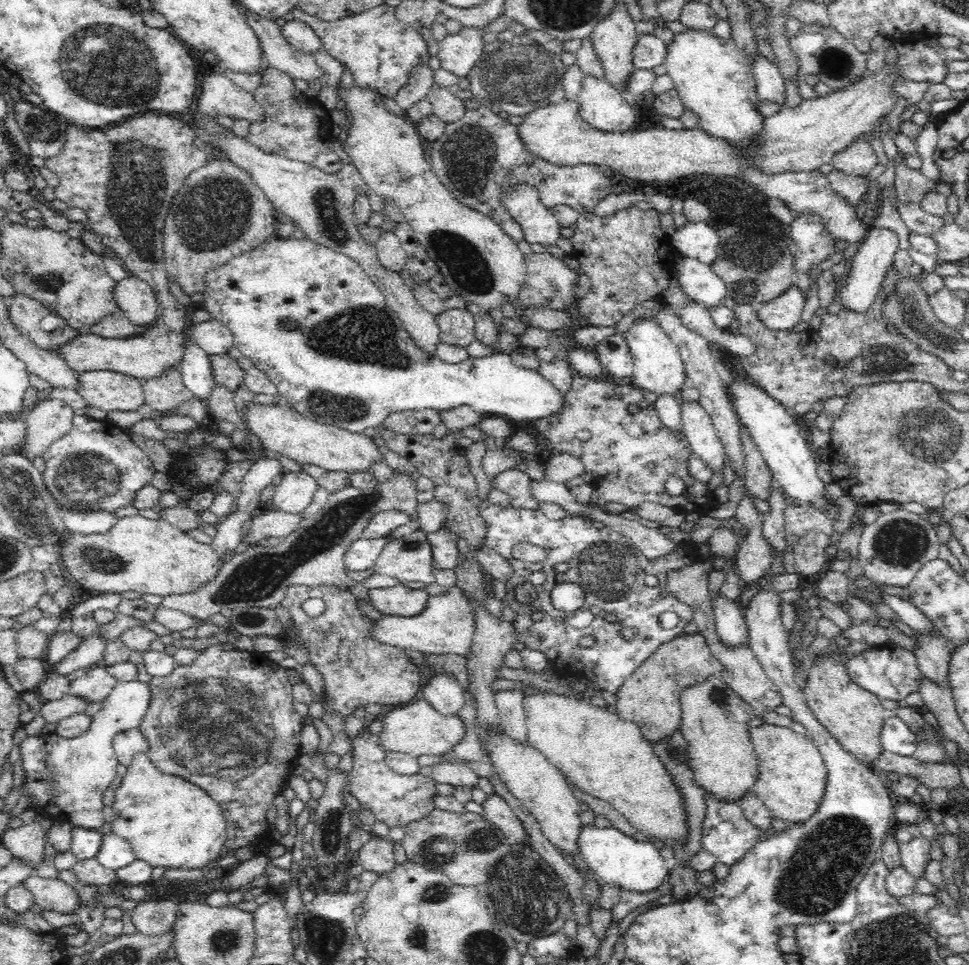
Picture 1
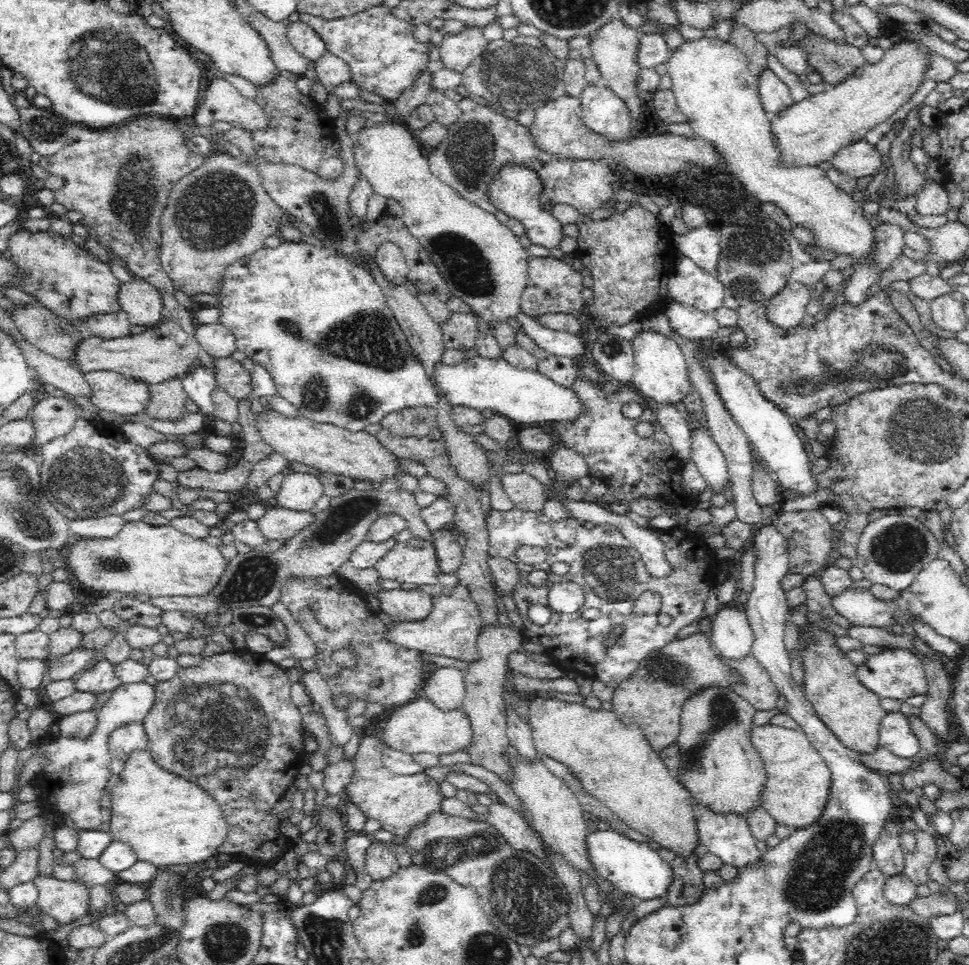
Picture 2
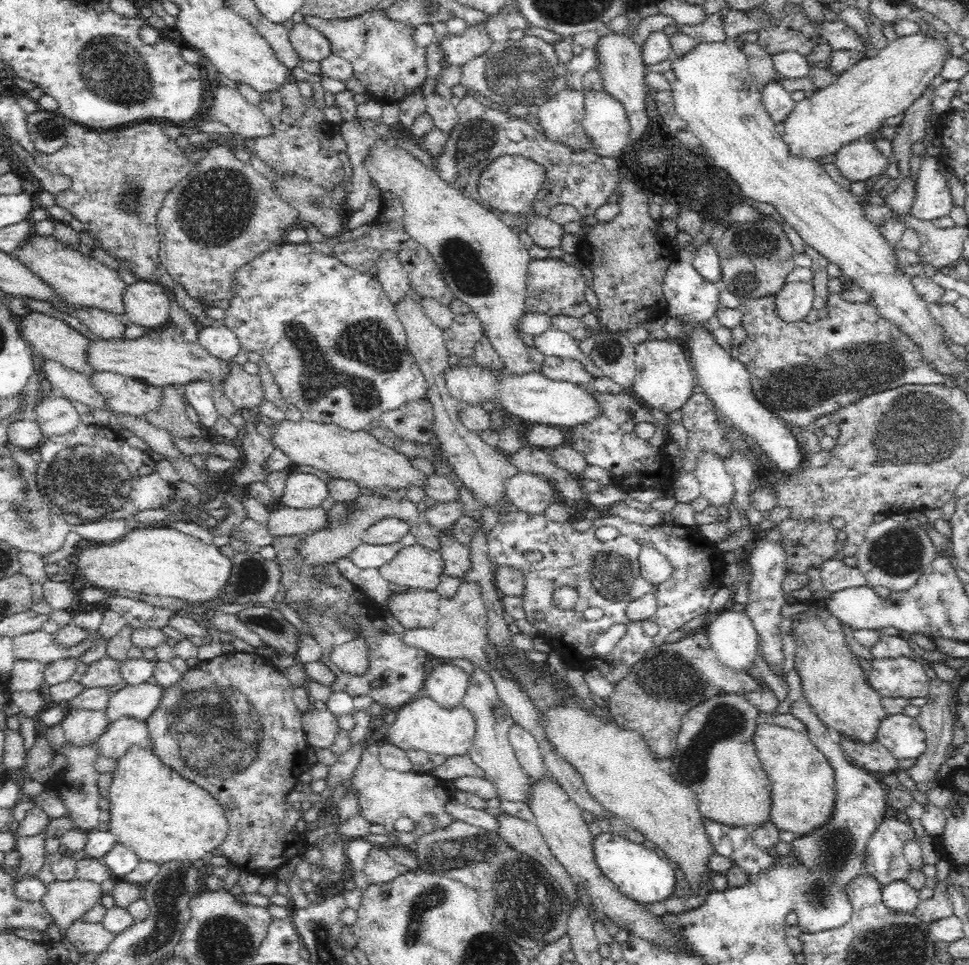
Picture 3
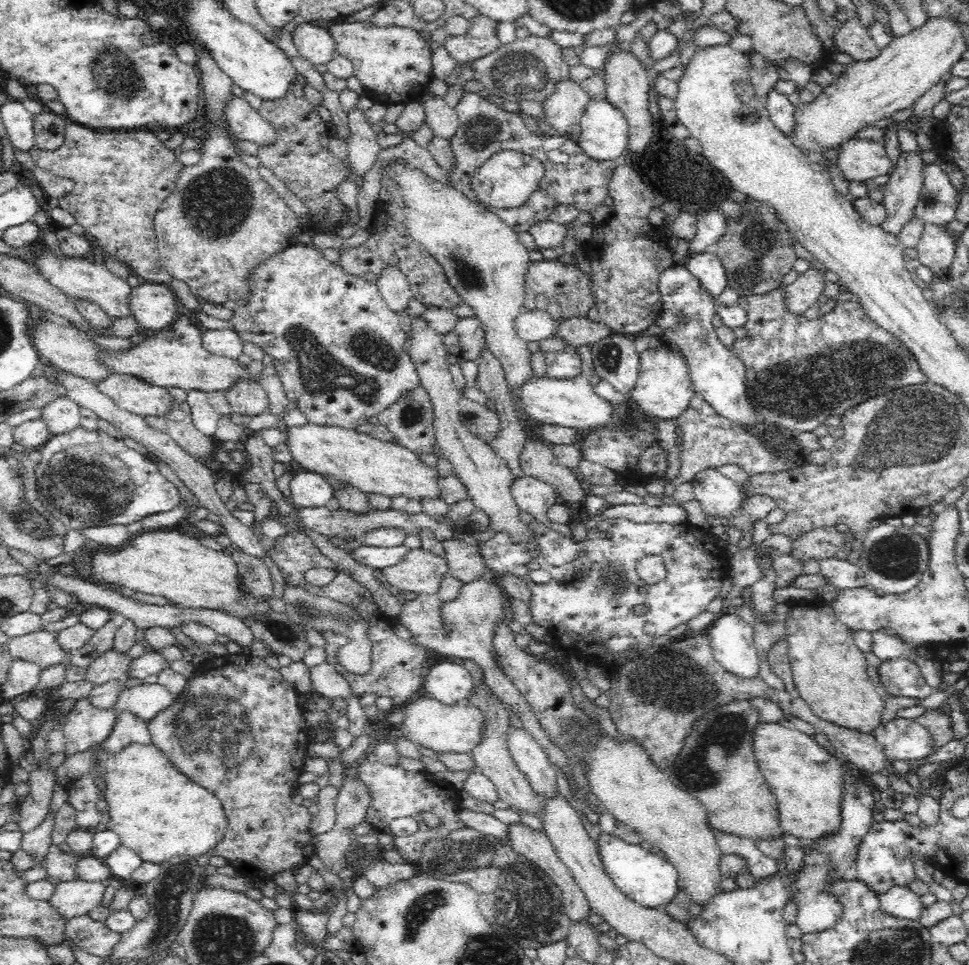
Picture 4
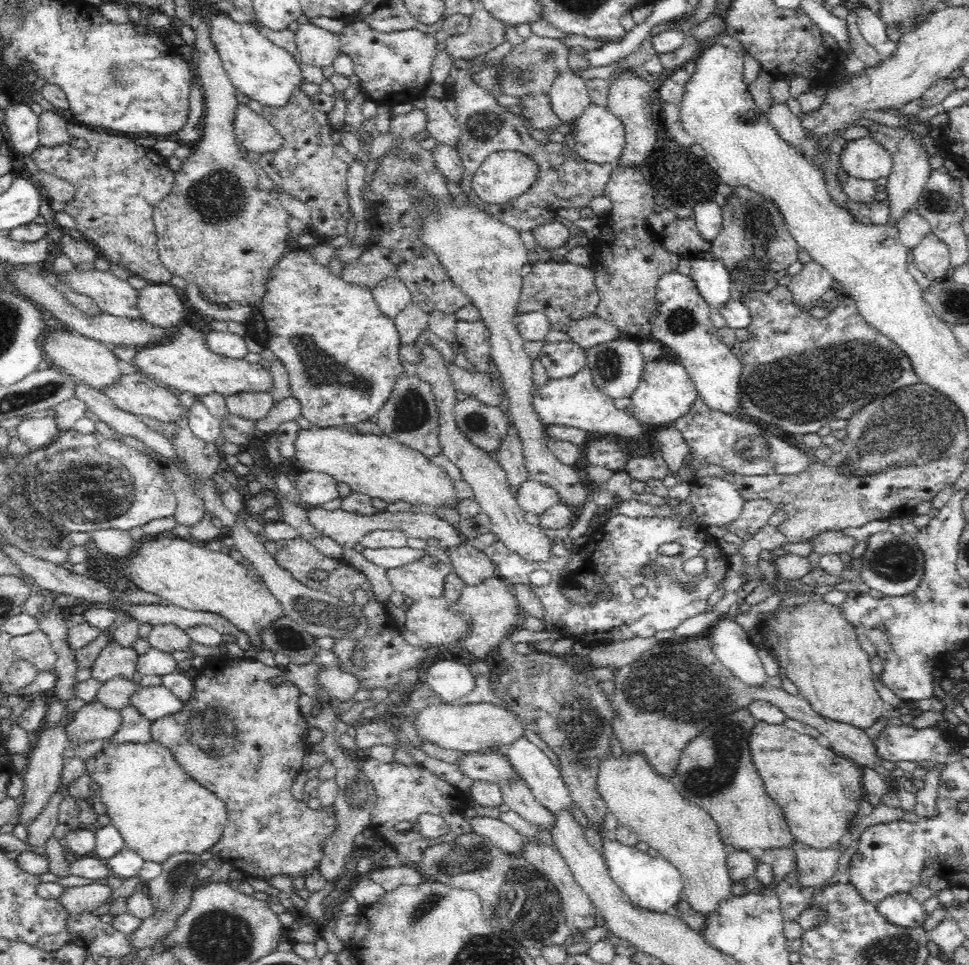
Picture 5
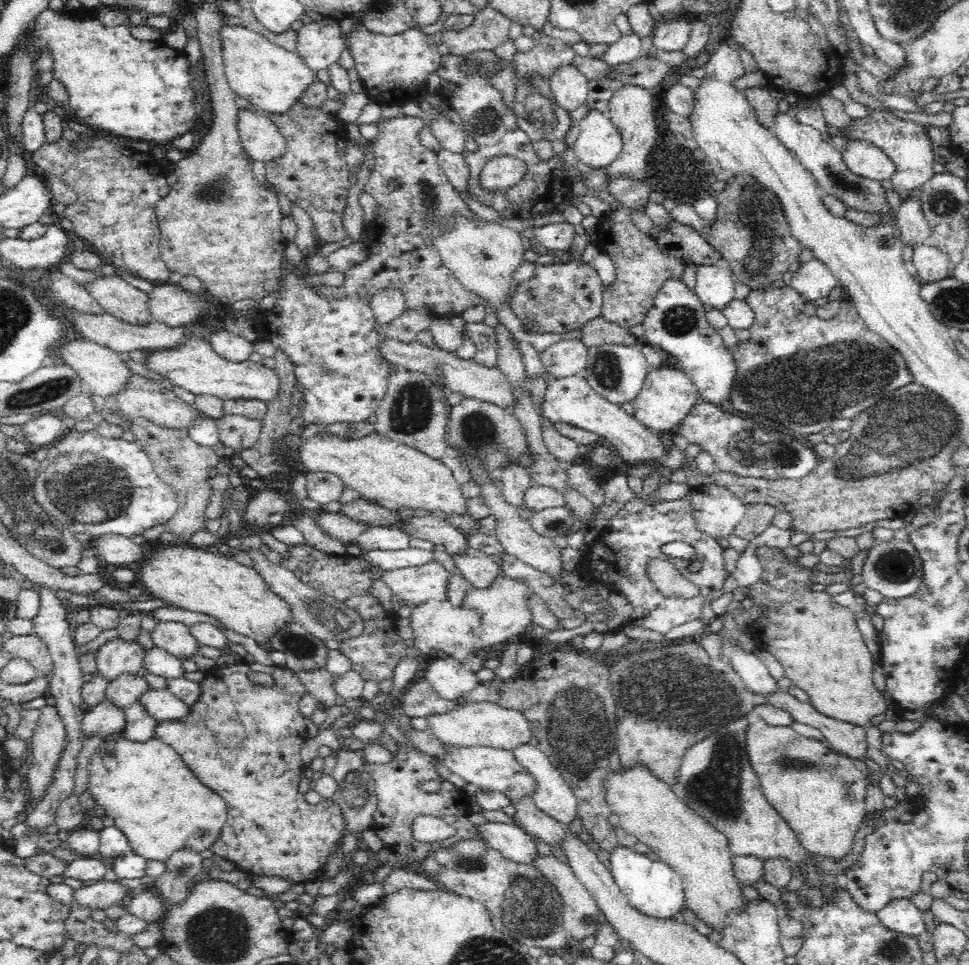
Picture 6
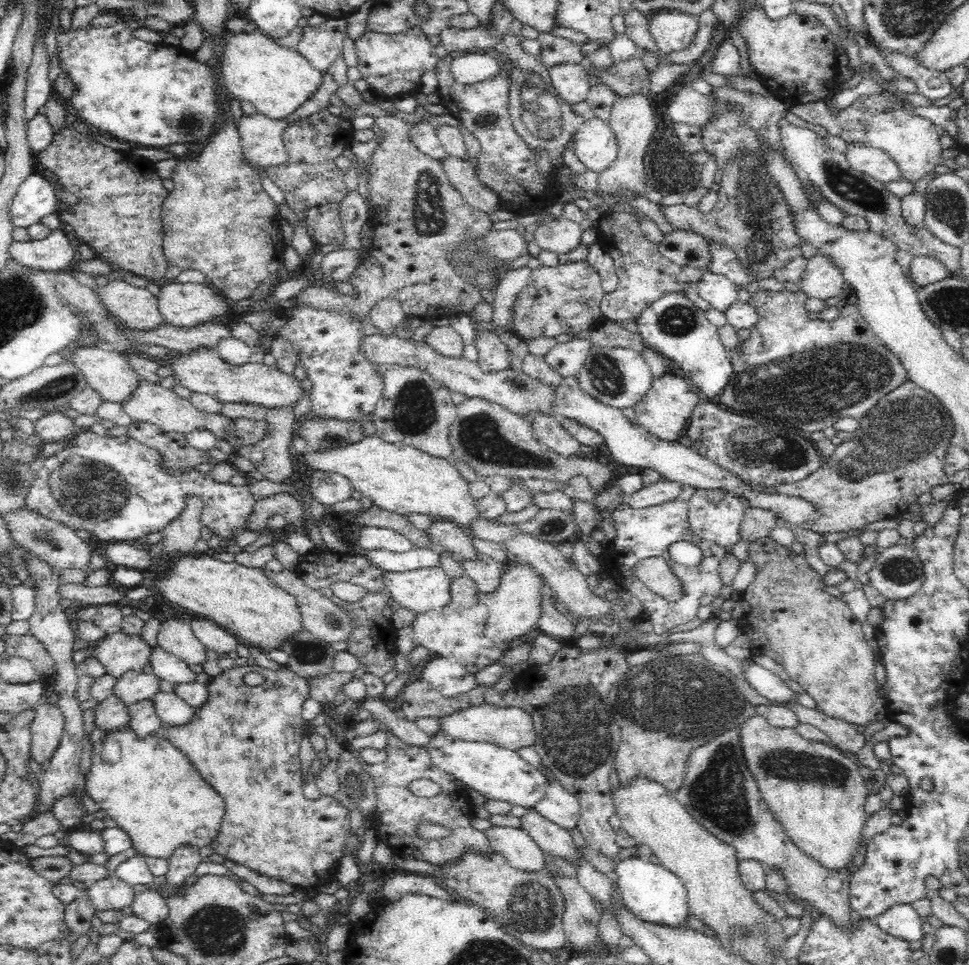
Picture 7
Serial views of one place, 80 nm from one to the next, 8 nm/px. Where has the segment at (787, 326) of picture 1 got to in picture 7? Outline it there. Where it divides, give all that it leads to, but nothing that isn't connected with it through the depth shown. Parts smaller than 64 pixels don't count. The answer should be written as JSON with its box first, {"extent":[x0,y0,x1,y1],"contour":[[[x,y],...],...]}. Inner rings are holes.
{"extent":[797,253,850,300],"contour":[[[816,253],[807,259],[802,280],[797,284],[799,291],[808,298],[826,300],[831,297],[850,299],[850,290],[844,281],[842,270],[829,256]]]}

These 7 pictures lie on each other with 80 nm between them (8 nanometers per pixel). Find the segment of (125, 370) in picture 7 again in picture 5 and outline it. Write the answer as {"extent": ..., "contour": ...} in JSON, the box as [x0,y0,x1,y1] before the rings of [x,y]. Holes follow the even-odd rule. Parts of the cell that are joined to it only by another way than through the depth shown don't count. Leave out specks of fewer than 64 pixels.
{"extent":[43,329,122,392],"contour":[[[51,329],[43,338],[44,357],[56,366],[66,370],[75,380],[84,382],[92,388],[103,392],[103,388],[108,388],[111,384],[118,382],[119,376],[122,375],[118,367],[118,357],[114,354],[111,346],[86,338],[72,330]]]}

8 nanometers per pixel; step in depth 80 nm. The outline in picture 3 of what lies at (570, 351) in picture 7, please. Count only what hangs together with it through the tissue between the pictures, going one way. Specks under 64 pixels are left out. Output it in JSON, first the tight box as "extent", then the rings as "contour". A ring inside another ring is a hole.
{"extent":[541,356,595,385],"contour":[[[547,356],[541,367],[541,373],[550,380],[561,380],[572,384],[591,385],[595,379],[579,360]]]}

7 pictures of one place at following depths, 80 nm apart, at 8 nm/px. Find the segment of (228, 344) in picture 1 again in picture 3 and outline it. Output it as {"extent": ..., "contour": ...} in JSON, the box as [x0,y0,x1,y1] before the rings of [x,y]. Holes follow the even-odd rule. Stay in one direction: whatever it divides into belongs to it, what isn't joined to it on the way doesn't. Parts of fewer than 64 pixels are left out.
{"extent":[198,324,241,361],"contour":[[[224,324],[202,327],[198,333],[199,343],[211,354],[229,361],[241,352],[238,337]]]}

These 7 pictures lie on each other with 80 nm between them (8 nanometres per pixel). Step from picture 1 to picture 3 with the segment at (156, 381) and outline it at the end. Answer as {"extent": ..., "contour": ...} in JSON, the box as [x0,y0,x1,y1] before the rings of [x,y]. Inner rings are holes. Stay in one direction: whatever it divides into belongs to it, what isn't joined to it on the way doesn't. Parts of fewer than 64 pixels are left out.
{"extent":[143,384,208,441],"contour":[[[180,384],[161,387],[160,408],[143,414],[143,417],[148,423],[166,430],[174,437],[188,439],[188,441],[208,438],[205,430],[195,426],[189,420],[188,413],[186,413],[187,404],[184,403],[178,388]]]}

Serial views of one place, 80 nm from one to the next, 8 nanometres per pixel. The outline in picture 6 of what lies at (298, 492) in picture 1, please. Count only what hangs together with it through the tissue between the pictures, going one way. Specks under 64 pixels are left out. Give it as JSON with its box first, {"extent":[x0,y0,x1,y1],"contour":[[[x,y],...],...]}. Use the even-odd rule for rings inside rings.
{"extent":[306,471,346,506],"contour":[[[316,471],[306,474],[307,498],[319,502],[322,506],[338,500],[344,487],[346,486],[342,480],[330,472]]]}

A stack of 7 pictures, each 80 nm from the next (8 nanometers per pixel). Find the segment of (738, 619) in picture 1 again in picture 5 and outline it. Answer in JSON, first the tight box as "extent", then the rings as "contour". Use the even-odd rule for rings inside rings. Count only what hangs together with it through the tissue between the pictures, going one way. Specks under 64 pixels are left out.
{"extent":[707,618,768,688],"contour":[[[735,618],[716,621],[707,636],[715,658],[739,680],[753,688],[768,686],[768,672],[746,632]]]}

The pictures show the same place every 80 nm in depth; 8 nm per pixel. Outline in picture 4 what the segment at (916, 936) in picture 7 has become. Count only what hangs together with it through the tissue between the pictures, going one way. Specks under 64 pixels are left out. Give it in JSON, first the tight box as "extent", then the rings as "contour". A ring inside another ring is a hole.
{"extent":[879,887,922,919],"contour":[[[892,887],[879,896],[881,908],[900,919],[918,919],[922,912],[921,898],[910,887]]]}

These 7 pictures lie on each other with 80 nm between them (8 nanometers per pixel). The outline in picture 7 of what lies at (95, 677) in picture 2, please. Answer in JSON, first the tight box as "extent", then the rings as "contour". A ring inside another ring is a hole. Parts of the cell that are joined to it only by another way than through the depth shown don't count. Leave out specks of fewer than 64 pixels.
{"extent":[94,632,152,679],"contour":[[[116,632],[100,640],[94,657],[108,675],[119,679],[130,670],[142,671],[152,656],[152,650],[141,635],[130,636]]]}

